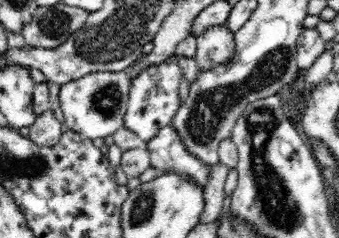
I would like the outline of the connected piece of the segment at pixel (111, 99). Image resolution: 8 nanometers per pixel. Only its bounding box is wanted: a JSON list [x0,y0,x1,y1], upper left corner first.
[58,71,131,139]

